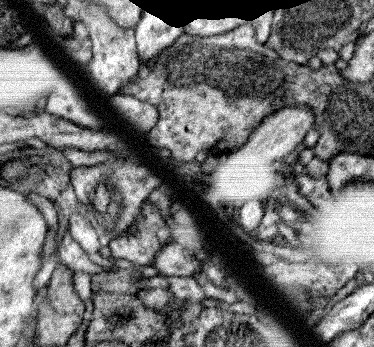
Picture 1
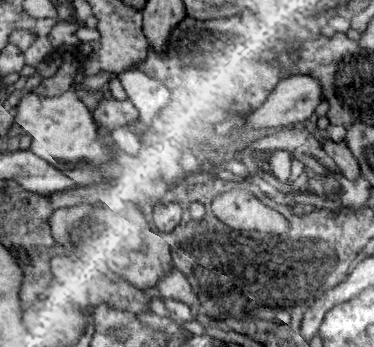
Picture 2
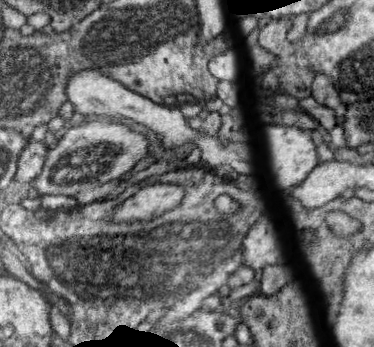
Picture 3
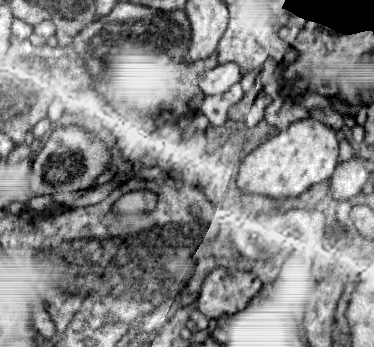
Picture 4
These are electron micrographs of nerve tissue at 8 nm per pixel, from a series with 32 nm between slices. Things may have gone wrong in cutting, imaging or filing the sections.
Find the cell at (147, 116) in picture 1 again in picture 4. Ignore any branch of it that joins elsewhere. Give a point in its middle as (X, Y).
(215, 82)

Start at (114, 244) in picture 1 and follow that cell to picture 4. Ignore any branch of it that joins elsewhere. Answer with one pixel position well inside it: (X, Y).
(227, 291)

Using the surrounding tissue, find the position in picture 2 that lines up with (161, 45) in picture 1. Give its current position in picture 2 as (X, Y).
(166, 22)

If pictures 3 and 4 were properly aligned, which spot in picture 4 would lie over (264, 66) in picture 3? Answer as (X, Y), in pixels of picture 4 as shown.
(289, 60)

